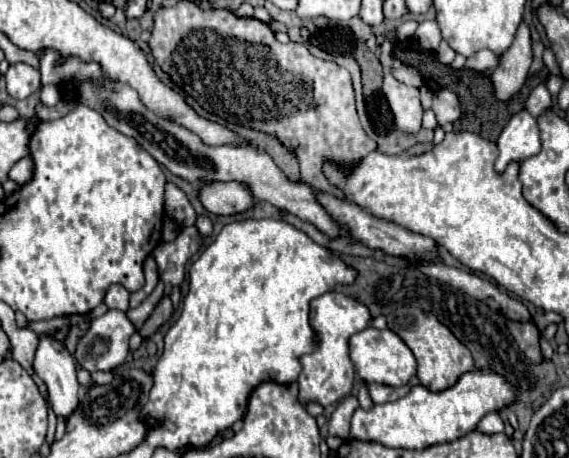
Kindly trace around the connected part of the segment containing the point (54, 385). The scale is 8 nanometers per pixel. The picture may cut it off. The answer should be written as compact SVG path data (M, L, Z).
M49 334L39 336L33 368L47 384L55 414L67 418L79 404L79 382L75 372L75 360L65 344Z

